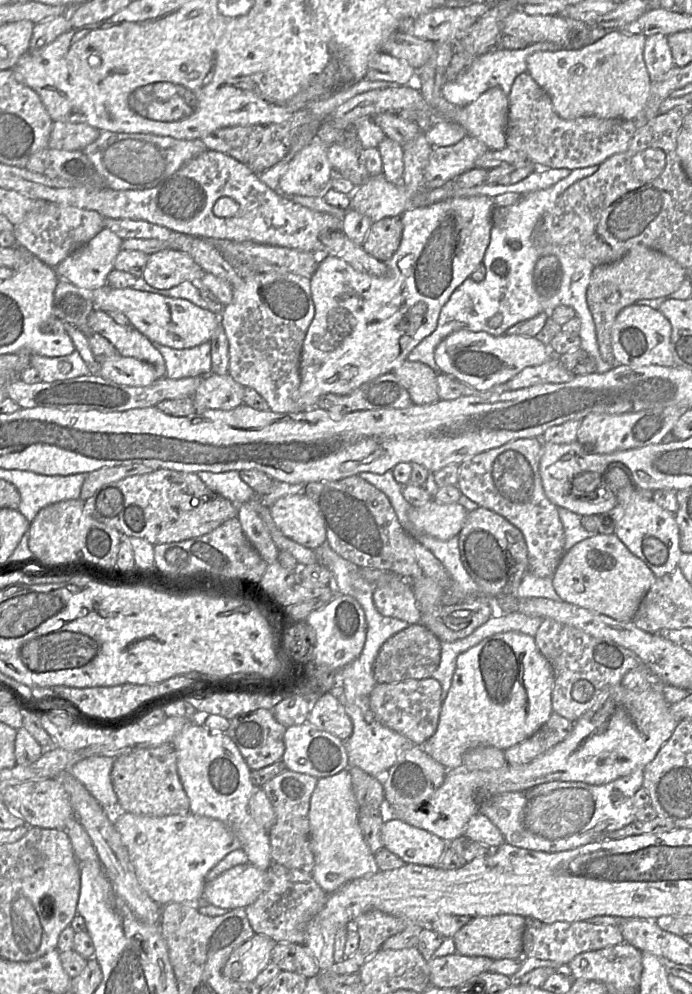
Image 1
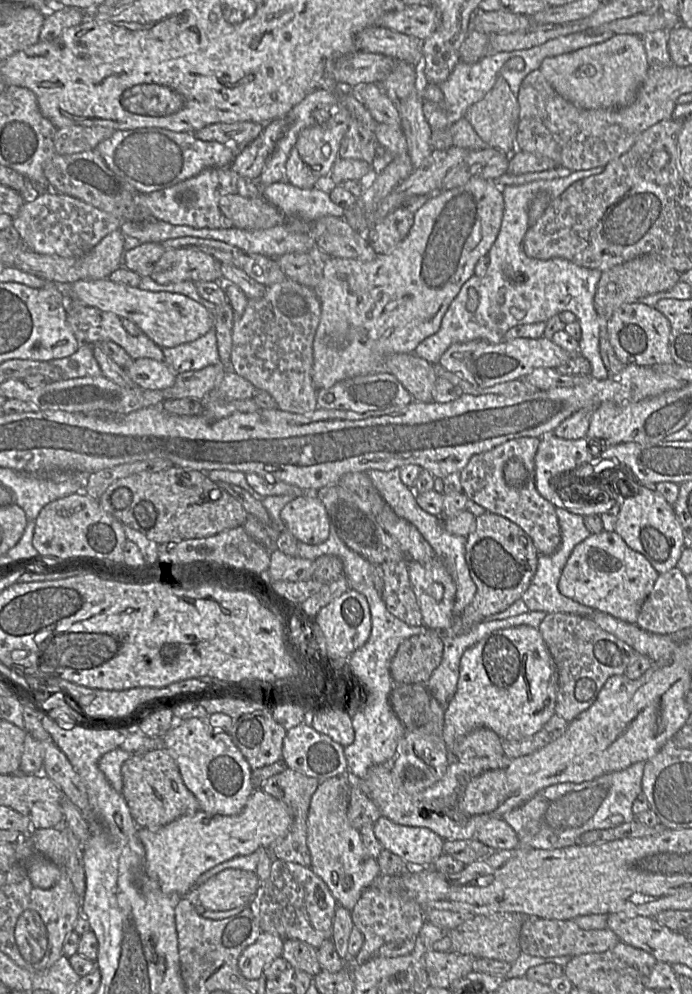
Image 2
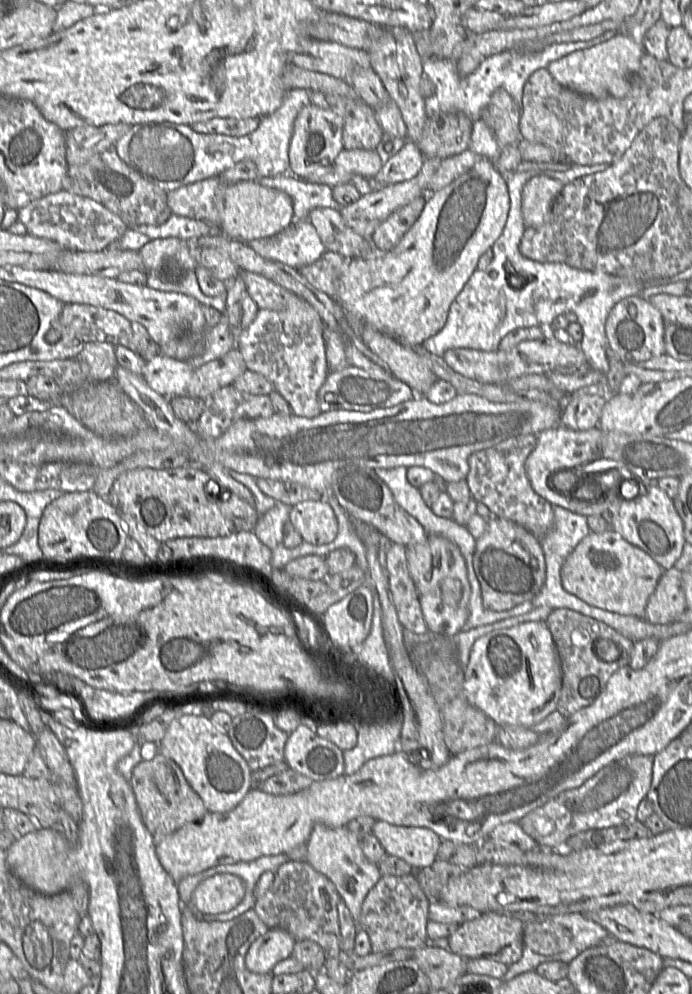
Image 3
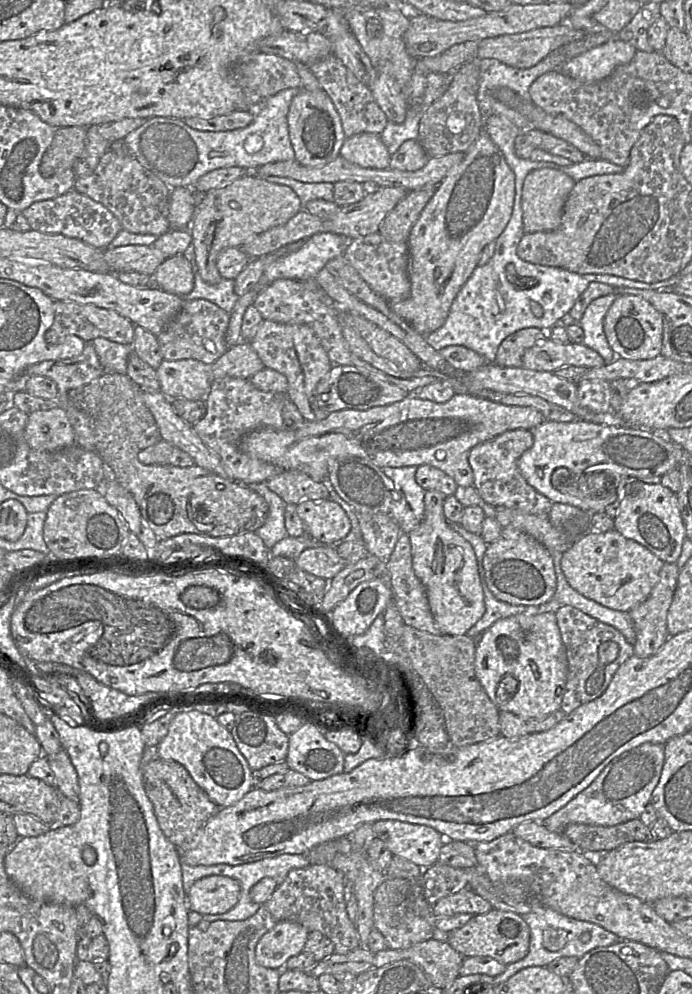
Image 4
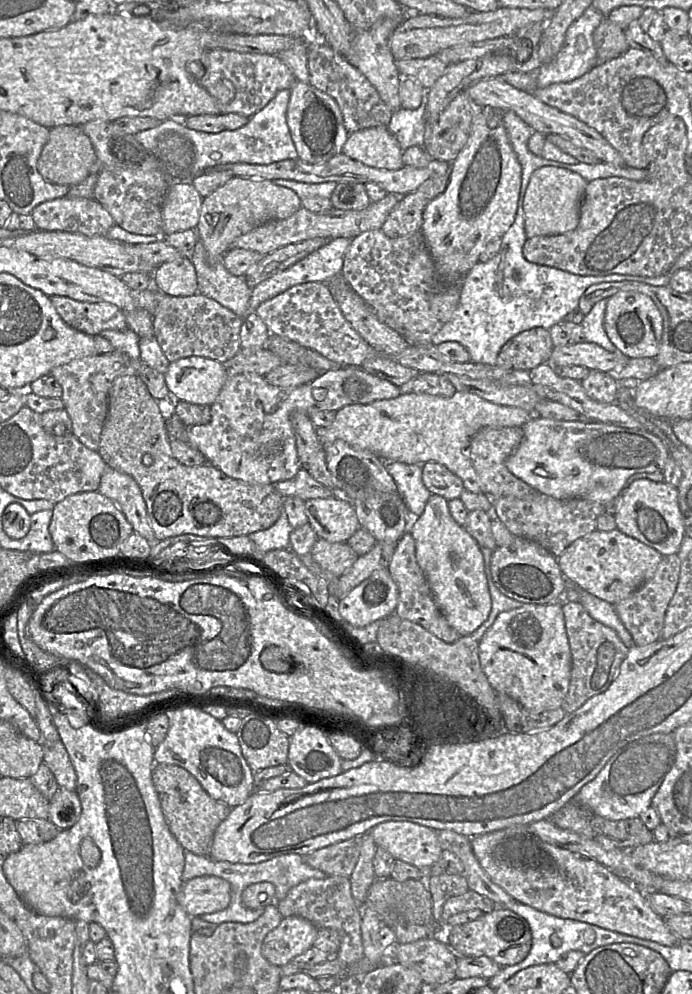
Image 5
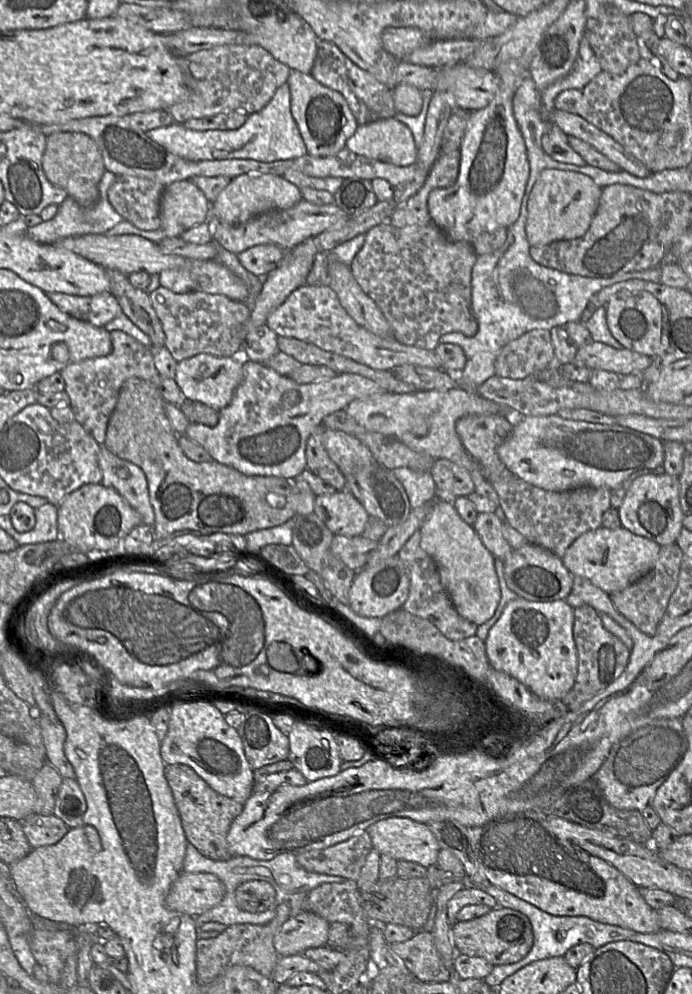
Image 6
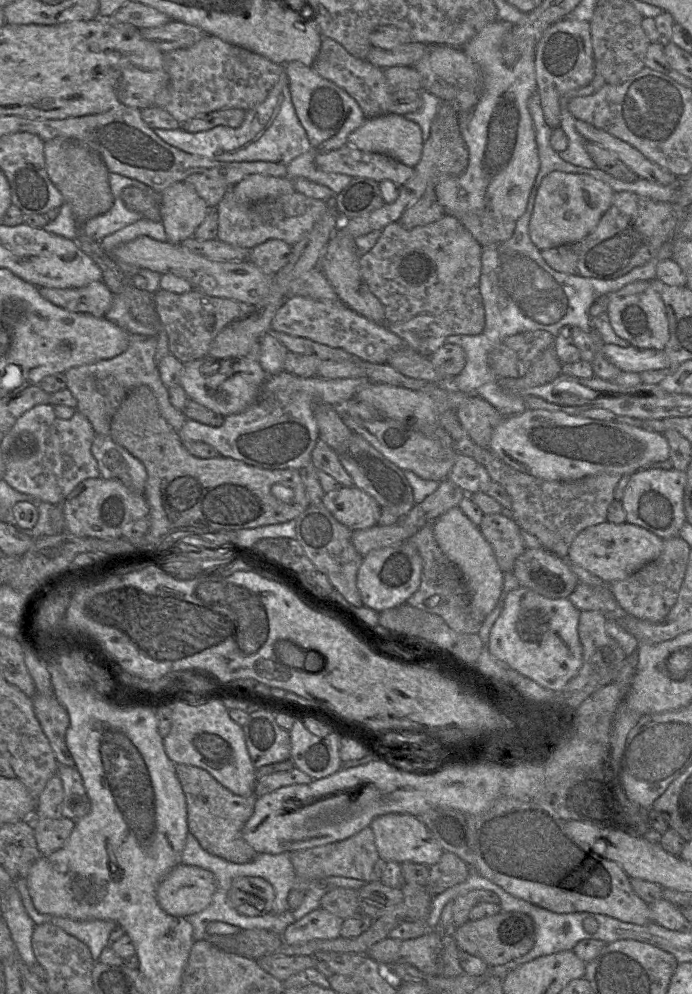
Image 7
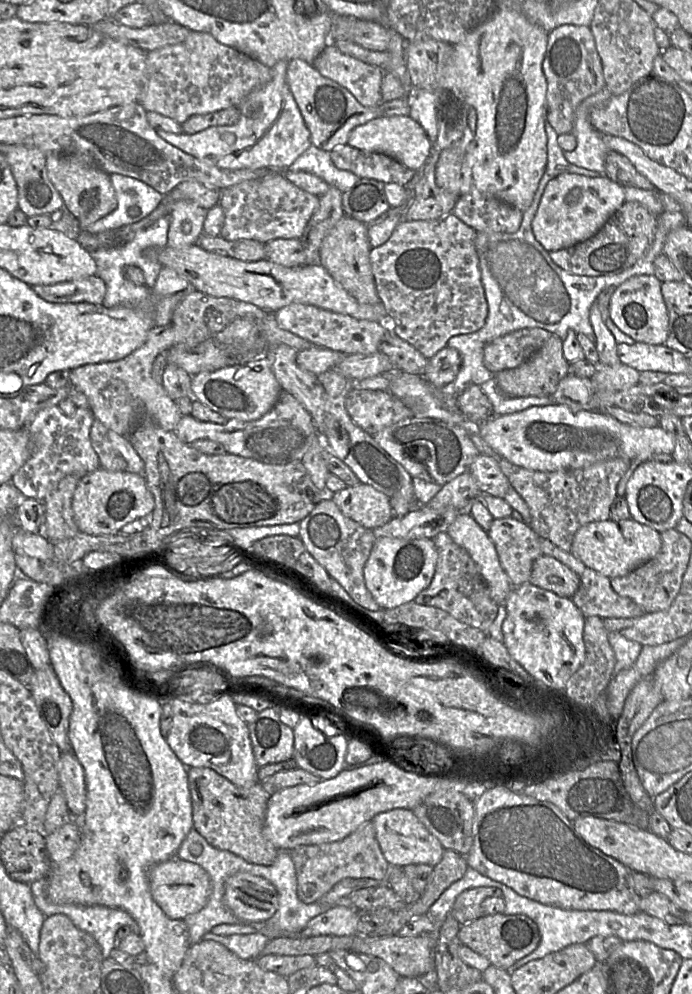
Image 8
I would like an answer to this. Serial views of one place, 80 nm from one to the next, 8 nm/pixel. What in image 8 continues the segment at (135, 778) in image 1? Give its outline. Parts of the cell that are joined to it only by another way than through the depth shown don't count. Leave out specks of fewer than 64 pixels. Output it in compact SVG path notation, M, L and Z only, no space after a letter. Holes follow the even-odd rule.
M188 768L193 829L213 847L229 851L245 861L269 866L279 854L263 835L269 795L256 781L250 786L237 786L210 768Z

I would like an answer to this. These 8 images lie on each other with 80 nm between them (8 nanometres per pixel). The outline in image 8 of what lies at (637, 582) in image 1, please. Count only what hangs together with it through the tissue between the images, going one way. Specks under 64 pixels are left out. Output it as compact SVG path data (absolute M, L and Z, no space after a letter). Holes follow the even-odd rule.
M633 519L599 521L582 526L575 534L571 553L587 568L613 579L632 572L653 559L662 546L661 533Z

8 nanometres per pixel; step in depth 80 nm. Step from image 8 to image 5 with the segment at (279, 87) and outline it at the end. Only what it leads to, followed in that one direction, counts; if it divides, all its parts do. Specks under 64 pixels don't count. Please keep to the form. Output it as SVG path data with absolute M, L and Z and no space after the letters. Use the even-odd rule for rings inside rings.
M291 89L280 90L261 110L249 117L248 122L236 130L224 130L219 133L207 133L188 128L182 119L168 118L151 129L134 134L136 140L148 150L156 160L159 169L169 181L190 180L192 177L227 163L269 164L286 159L297 159L298 154L287 124L287 108Z

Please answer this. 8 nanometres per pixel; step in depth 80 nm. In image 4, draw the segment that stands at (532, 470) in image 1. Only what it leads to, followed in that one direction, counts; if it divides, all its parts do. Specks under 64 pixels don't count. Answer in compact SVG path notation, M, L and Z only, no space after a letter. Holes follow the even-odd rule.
M516 429L506 431L470 450L468 462L474 476L473 486L487 504L519 510L526 514L549 514L554 502L530 486L518 469L519 458L532 447L533 443L534 436L531 430Z

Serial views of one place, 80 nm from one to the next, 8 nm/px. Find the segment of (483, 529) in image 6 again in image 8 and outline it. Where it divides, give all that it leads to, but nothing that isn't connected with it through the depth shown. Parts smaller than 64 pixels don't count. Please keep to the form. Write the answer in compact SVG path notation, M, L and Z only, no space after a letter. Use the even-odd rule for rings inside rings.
M511 516L494 519L487 534L512 586L529 583L534 561L543 555L540 537L528 524Z

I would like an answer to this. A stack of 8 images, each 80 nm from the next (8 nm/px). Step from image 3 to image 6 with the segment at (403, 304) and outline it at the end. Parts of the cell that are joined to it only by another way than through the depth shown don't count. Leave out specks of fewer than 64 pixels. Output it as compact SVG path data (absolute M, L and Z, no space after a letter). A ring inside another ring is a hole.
M516 61L500 64L495 74L500 79L500 89L496 97L485 107L472 111L460 151L459 174L455 183L448 187L435 188L430 192L427 206L431 223L438 227L452 241L472 244L483 232L513 224L520 214L522 199L529 178L529 162L522 134L513 113L515 93L528 74Z

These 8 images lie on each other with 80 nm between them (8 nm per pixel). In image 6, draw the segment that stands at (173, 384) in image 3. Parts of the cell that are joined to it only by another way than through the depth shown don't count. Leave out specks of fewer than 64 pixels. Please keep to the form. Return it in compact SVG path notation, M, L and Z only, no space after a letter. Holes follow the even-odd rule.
M198 354L178 362L174 380L185 399L201 402L214 410L220 411L231 402L242 378L243 359Z

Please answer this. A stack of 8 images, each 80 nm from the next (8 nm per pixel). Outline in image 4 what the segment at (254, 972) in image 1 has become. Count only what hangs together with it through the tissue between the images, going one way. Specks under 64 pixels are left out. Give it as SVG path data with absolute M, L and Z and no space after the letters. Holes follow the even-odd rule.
M279 921L266 932L255 947L256 962L281 971L287 960L302 952L309 930L294 921Z

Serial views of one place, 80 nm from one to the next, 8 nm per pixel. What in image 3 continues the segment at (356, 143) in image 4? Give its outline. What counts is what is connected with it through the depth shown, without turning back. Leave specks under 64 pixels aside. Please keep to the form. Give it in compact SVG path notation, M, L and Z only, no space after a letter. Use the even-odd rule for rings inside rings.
M342 149L333 163L352 175L372 179L383 167L381 158L375 150Z

